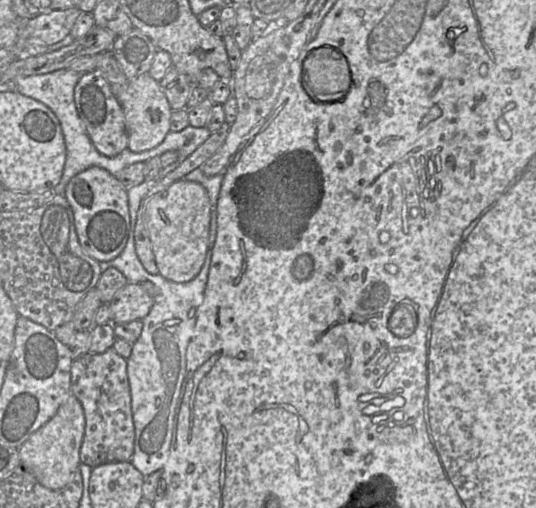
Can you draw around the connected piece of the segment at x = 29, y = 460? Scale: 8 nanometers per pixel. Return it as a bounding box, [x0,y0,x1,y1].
[18,393,85,490]

